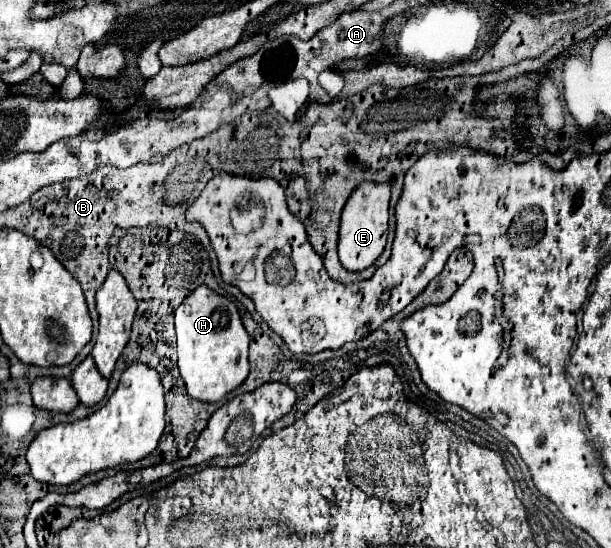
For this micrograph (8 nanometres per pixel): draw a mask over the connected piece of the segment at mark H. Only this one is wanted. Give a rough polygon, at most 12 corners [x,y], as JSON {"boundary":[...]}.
{"boundary":[[208,286],[176,308],[186,390],[218,402],[248,376],[238,308]]}

